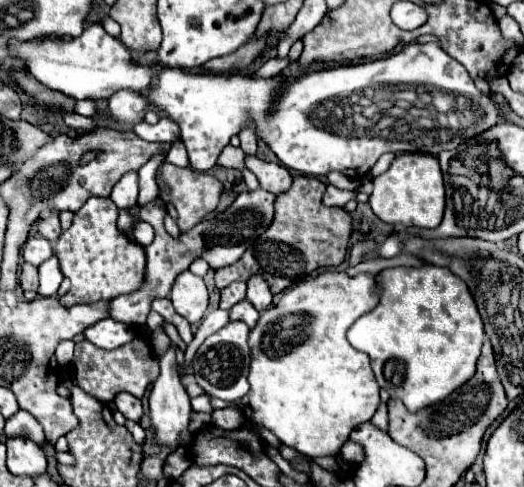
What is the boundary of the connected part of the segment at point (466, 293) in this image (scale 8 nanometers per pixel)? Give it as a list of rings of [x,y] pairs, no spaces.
[[[432,264],[424,268],[386,268],[380,272],[380,284],[382,296],[378,306],[352,324],[348,330],[348,342],[356,350],[370,356],[370,364],[380,388],[386,390],[390,398],[402,400],[410,412],[418,412],[446,400],[454,390],[472,378],[482,342],[486,338],[484,324],[468,286],[444,268]]]

